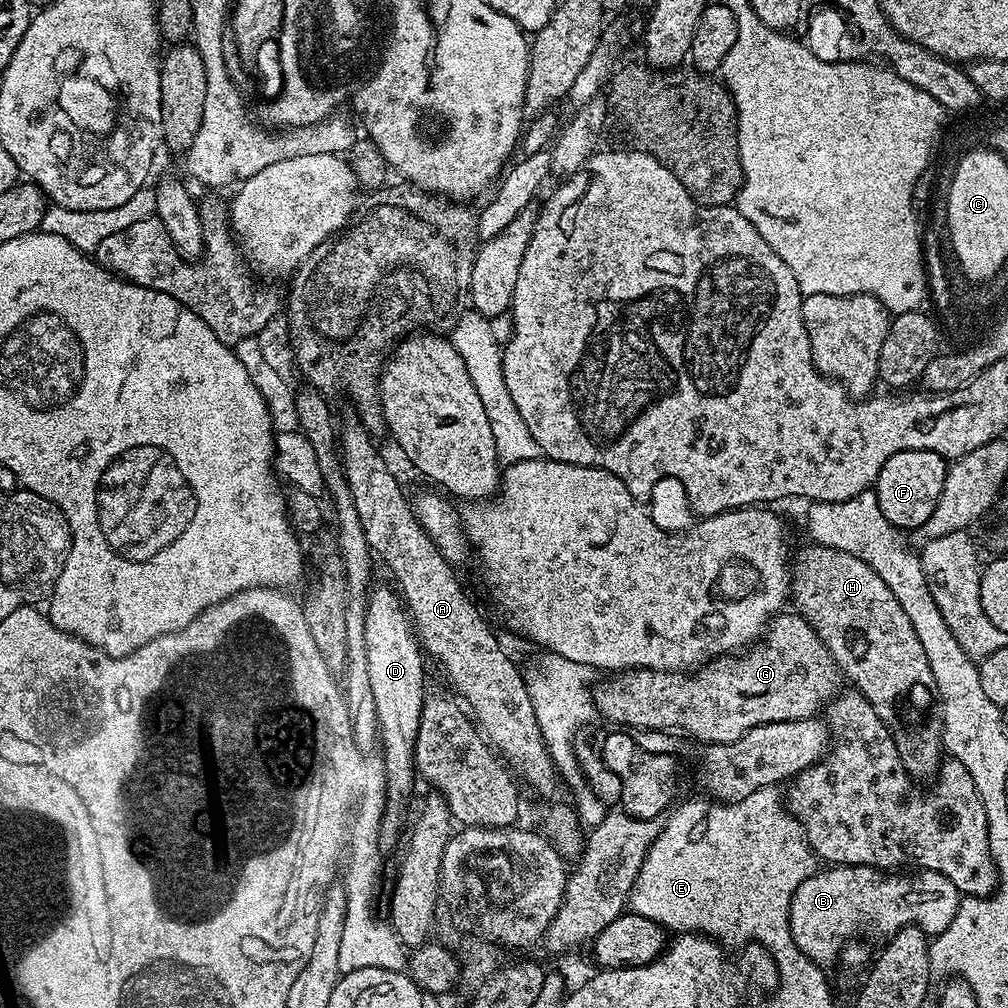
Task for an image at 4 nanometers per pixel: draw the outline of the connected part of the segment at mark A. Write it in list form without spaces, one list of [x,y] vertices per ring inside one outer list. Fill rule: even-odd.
[[[356,414],[346,417],[344,424],[342,420],[342,427],[338,432],[338,443],[344,461],[344,476],[348,480],[352,501],[357,507],[357,516],[361,519],[361,528],[365,532],[368,546],[377,557],[380,555],[384,559],[385,566],[392,571],[397,584],[395,587],[406,603],[407,611],[418,631],[418,638],[423,649],[429,657],[434,656],[448,671],[453,686],[464,695],[463,703],[470,709],[475,723],[489,745],[507,761],[518,776],[520,774],[536,791],[544,794],[554,791],[556,784],[558,786],[558,775],[555,764],[547,752],[546,742],[542,738],[542,730],[538,726],[538,718],[530,702],[523,671],[519,667],[516,669],[515,662],[500,649],[499,638],[488,629],[483,614],[476,609],[475,602],[464,593],[459,578],[452,573],[455,572],[453,565],[436,554],[424,556],[423,546],[416,544],[416,540],[425,539],[424,527],[416,519],[413,505],[404,497],[404,492],[400,489],[395,474],[388,469],[387,462],[376,453],[376,444],[372,441],[371,434],[360,423],[362,423],[361,417]]]

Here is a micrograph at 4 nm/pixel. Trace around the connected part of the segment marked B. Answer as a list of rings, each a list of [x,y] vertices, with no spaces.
[[[834,864],[825,869],[802,881],[788,907],[790,934],[798,950],[815,964],[828,966],[859,932],[883,941],[900,928],[915,924],[926,934],[935,934],[946,930],[958,914],[962,894],[941,872],[885,870],[865,864]]]

